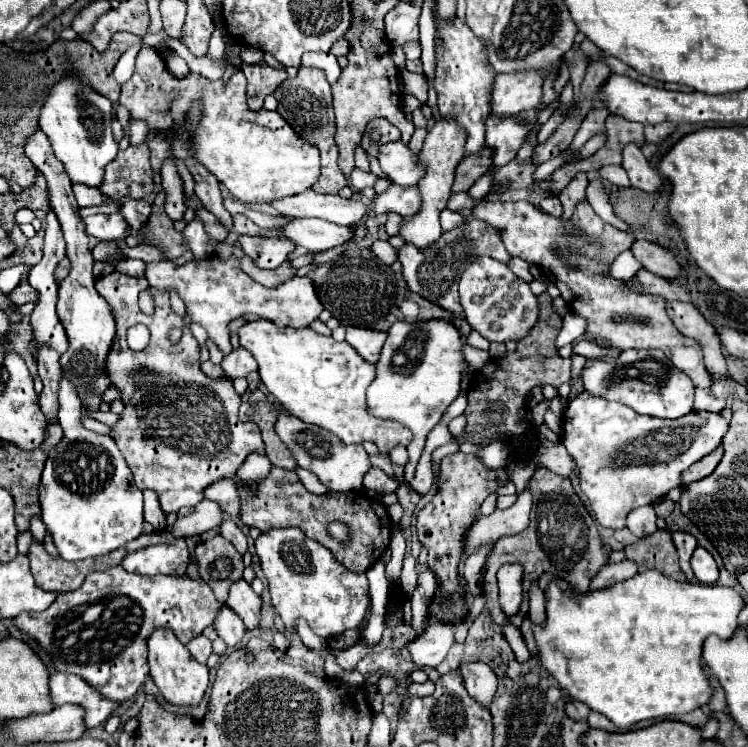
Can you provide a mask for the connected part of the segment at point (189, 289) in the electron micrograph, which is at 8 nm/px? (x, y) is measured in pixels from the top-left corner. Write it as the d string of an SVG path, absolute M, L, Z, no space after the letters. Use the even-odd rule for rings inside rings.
M216 254L204 258L204 260L192 260L184 266L176 266L174 262L150 262L146 264L146 280L150 286L158 290L178 290L180 298L186 304L188 316L202 324L208 330L208 336L218 344L218 348L224 354L232 352L230 344L230 320L242 316L242 314L256 314L260 318L266 318L278 326L292 326L292 328L304 328L310 326L322 312L322 304L314 292L314 284L310 284L308 276L294 276L276 288L264 288L262 284L254 282L246 272L242 272L240 262L236 256L230 260L220 260Z

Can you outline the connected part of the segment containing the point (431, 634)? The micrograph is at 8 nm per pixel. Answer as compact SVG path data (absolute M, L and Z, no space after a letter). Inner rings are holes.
M430 624L416 640L412 640L406 648L410 654L410 662L416 668L434 668L444 658L450 646L454 644L454 626L450 624Z

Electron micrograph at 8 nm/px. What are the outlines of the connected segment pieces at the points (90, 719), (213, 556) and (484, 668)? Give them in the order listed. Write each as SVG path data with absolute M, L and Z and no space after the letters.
M54 672L50 676L50 694L56 706L80 704L86 710L88 728L102 724L120 706L120 702L104 698L84 678L68 672Z
M216 536L198 542L190 560L198 564L200 578L214 590L214 596L226 602L230 586L242 578L244 570L242 556L236 548L222 536Z
M483 662L467 663L460 666L460 672L468 694L488 710L498 686L498 678L490 670L490 666Z

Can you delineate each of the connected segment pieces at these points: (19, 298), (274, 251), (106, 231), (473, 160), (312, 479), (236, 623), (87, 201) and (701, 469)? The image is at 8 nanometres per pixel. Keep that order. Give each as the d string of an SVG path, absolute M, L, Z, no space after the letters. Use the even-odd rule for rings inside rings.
M24 274L22 276L22 280L20 280L20 284L8 294L10 296L10 300L16 304L16 306L22 306L22 304L28 304L28 302L34 302L36 298L36 290L30 286L30 282L28 282L28 274Z
M242 236L238 242L242 244L244 254L250 256L258 268L268 268L268 270L278 268L296 250L294 242L290 242L288 238L274 240L274 238L262 238L262 236L256 236L256 238Z
M116 212L116 214L94 214L84 218L86 230L90 236L96 236L98 240L126 240L130 234L130 224L126 218Z
M484 146L478 154L466 156L462 160L462 164L458 164L458 168L456 168L456 182L454 182L452 192L466 192L466 190L470 190L470 186L482 174L486 174L490 170L492 156L494 156L494 152L488 146Z
M300 467L296 468L294 472L298 474L300 481L304 484L304 486L306 487L308 491L317 495L326 494L327 492L329 492L329 489L326 486L324 486L319 481L317 476L313 474L312 472Z
M228 606L222 608L222 612L218 612L214 626L218 630L218 636L230 646L230 648L238 648L242 644L242 638L246 634L246 626L240 620L238 614L234 614Z
M72 182L72 186L74 186L74 196L80 206L100 206L102 202L108 202L108 198L104 198L98 192L98 188L90 188L80 182Z
M718 446L714 452L710 452L708 456L704 456L700 462L692 464L684 474L682 474L682 484L690 484L690 482L696 482L696 480L702 480L706 476L710 476L714 472L714 468L718 466L718 462L722 460L722 454L724 454L724 448Z

